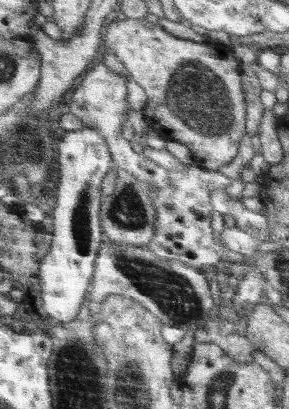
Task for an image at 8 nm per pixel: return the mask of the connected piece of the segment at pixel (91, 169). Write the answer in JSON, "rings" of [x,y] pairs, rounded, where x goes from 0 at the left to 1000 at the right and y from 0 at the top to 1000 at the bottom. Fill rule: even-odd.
{"rings":[[[308,306],[294,318],[239,320],[208,337],[197,377],[208,399],[201,501],[183,521],[180,604],[142,641],[145,748],[194,787],[249,790],[315,721],[336,633],[370,584],[353,548],[356,455],[401,391],[363,333]]]}

